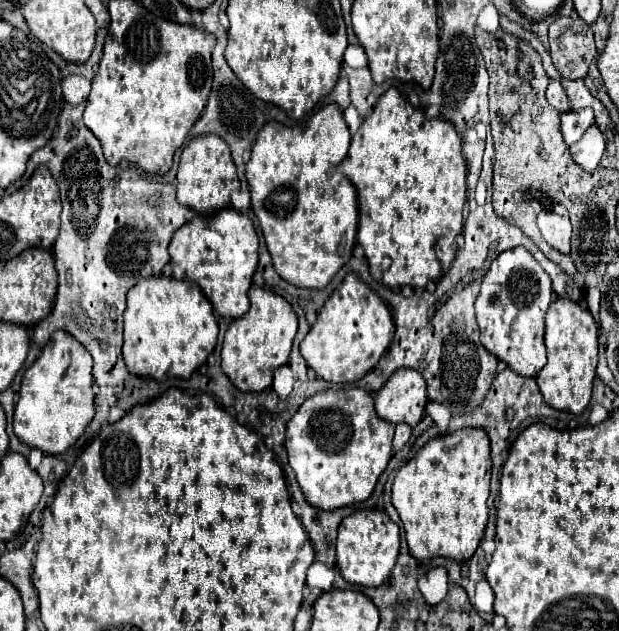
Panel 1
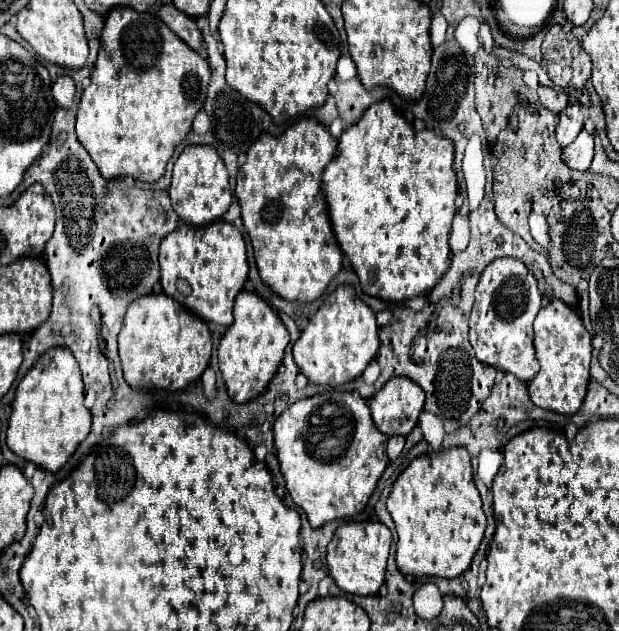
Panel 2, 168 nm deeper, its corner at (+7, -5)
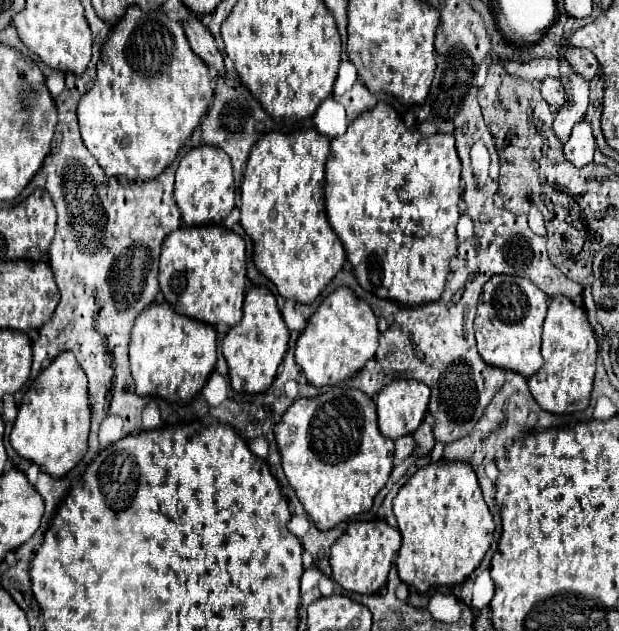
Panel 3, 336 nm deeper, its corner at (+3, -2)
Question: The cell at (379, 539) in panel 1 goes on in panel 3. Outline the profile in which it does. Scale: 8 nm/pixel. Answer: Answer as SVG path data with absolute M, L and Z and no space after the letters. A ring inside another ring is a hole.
M385 520L351 522L345 528L345 532L337 538L337 542L331 546L329 562L333 568L333 580L351 592L359 592L359 594L379 592L387 582L399 546L401 546L399 530L391 528Z

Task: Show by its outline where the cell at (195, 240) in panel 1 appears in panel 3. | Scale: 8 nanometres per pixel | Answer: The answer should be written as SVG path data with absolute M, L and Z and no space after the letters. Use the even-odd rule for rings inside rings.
M181 226L163 240L159 284L165 300L175 308L175 312L183 316L207 322L211 326L235 326L241 320L245 280L245 240L225 226Z

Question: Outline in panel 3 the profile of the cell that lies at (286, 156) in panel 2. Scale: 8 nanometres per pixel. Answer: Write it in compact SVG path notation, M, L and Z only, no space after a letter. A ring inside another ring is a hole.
M315 128L297 130L291 134L269 132L251 148L247 168L241 184L241 226L255 244L255 266L275 286L279 296L301 304L311 304L341 270L345 250L341 240L329 226L325 214L325 162L331 152L331 138L319 134Z

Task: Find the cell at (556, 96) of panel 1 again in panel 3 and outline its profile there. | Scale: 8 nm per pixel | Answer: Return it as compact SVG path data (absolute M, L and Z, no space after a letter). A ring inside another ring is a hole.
M545 78L541 82L541 94L553 110L557 110L565 102L565 88L557 78Z

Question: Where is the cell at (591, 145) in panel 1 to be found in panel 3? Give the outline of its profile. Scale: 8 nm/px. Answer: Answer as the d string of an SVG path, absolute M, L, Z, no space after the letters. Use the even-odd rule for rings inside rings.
M579 122L575 124L571 138L567 140L567 144L563 146L565 158L575 164L577 168L587 166L593 162L593 152L595 152L595 138L593 138L593 130L589 122Z

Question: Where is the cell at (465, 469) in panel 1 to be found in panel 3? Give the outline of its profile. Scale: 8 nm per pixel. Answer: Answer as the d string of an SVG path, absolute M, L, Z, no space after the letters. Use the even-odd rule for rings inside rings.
M441 460L419 470L393 498L393 514L403 538L395 560L399 578L419 592L469 578L489 550L495 532L475 470L467 462Z

